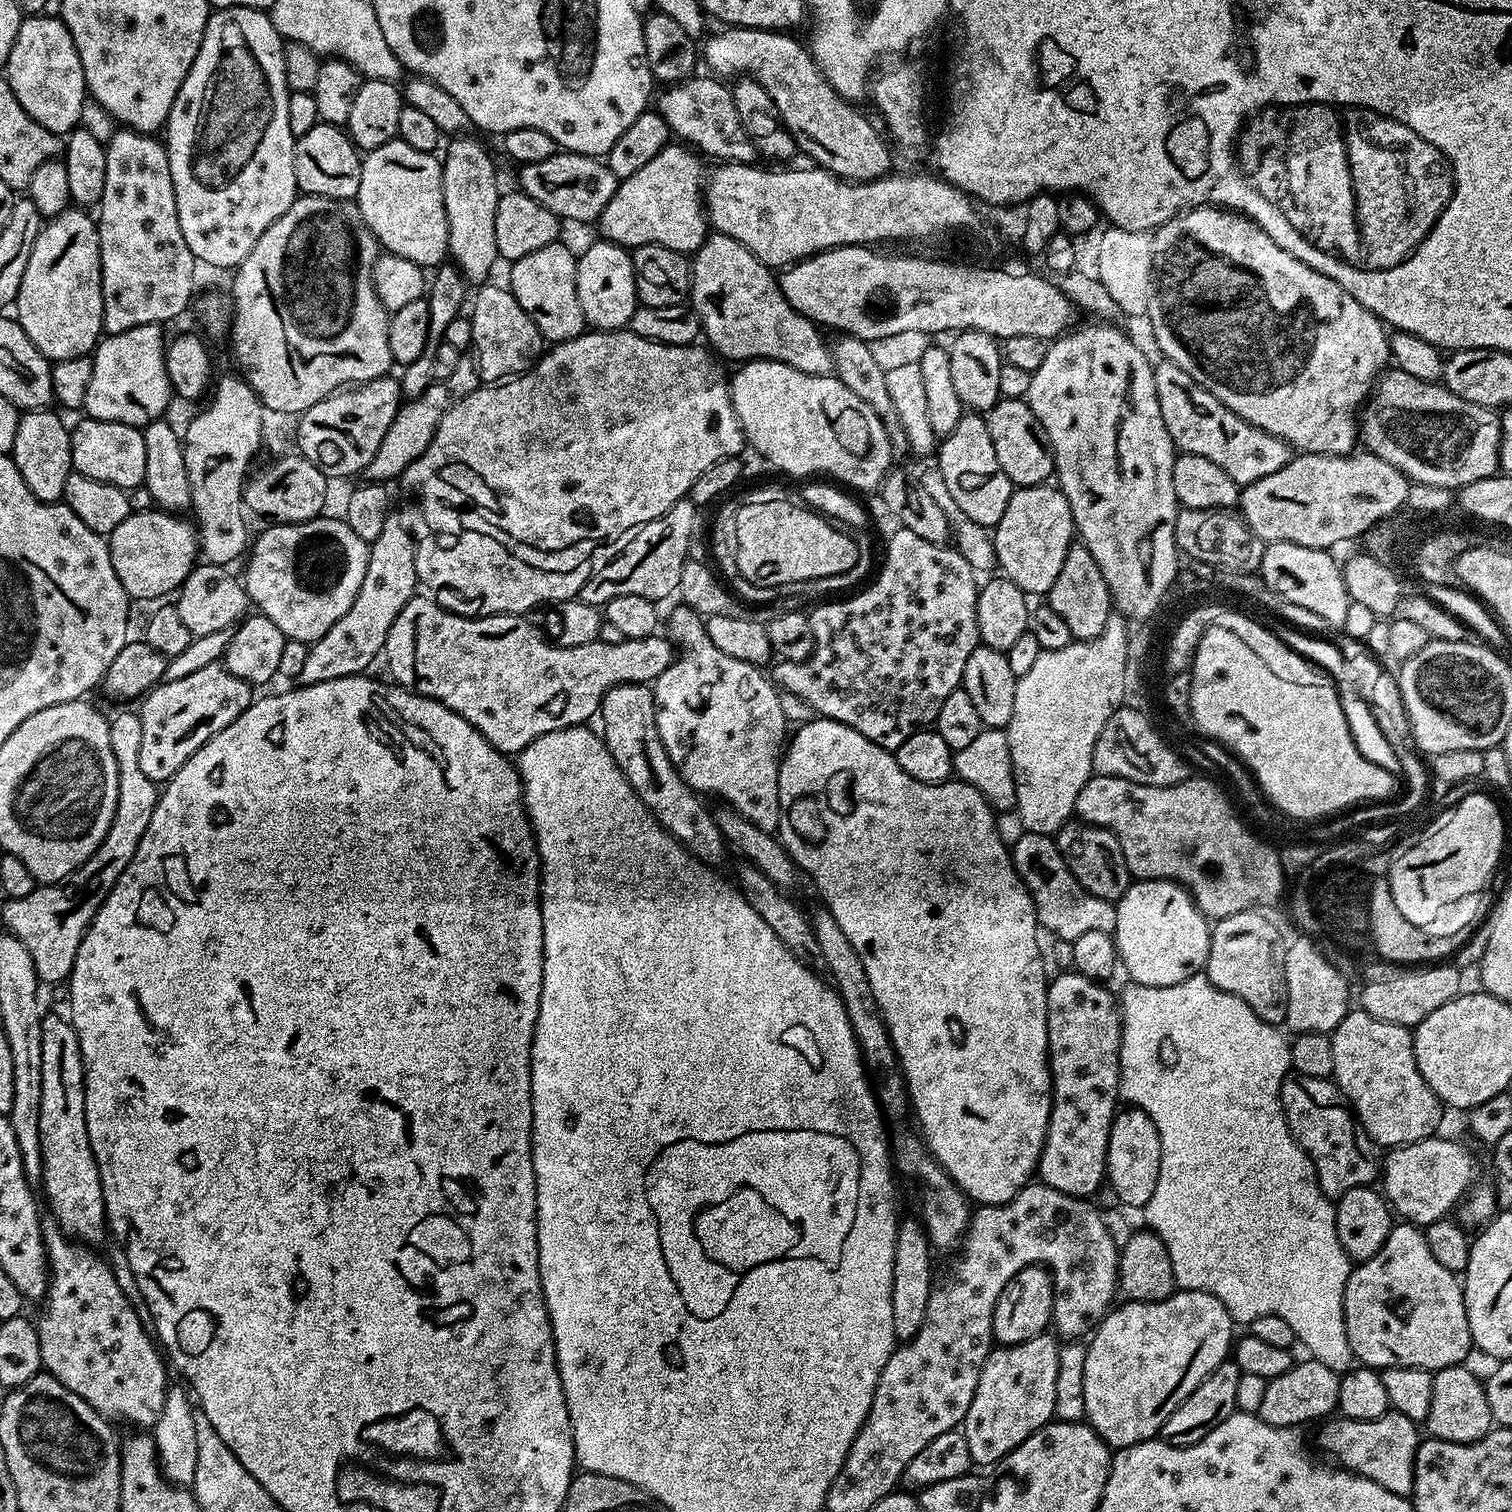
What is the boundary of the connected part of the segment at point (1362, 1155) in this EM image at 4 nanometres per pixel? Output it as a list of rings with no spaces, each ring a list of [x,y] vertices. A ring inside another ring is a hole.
[[[1292,1072],[1284,1077],[1280,1101],[1288,1129],[1312,1159],[1318,1182],[1329,1198],[1338,1198],[1355,1188],[1367,1188],[1375,1176],[1377,1179],[1377,1145],[1364,1133],[1352,1105],[1335,1082]]]

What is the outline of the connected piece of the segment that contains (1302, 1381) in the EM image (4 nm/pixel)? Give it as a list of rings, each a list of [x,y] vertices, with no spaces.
[[[1304,1358],[1301,1364],[1300,1361],[1293,1363],[1286,1374],[1278,1374],[1278,1378],[1268,1381],[1258,1415],[1275,1428],[1299,1429],[1300,1424],[1308,1424],[1311,1420],[1323,1421],[1337,1411],[1340,1378],[1341,1373],[1330,1370],[1330,1366],[1322,1366],[1322,1362]]]

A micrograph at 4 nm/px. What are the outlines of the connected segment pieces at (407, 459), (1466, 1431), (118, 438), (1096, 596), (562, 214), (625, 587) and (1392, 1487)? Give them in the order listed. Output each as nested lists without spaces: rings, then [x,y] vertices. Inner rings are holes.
[[[468,354],[461,355],[458,367],[454,369],[454,374],[450,374],[450,378],[432,383],[422,395],[411,397],[396,411],[394,422],[390,422],[390,430],[386,430],[386,438],[382,438],[382,446],[378,446],[378,454],[374,454],[367,466],[367,479],[372,482],[388,482],[391,476],[403,477],[404,472],[426,450],[426,446],[430,446],[446,413],[458,402],[462,402],[462,398],[475,392],[481,384],[475,359]]]
[[[1468,1366],[1439,1369],[1432,1377],[1430,1414],[1426,1421],[1427,1435],[1437,1440],[1473,1444],[1492,1431],[1494,1421],[1490,1402],[1486,1402],[1485,1381],[1480,1380]]]
[[[84,418],[77,428],[73,427],[71,429],[72,434],[72,467],[77,472],[86,474],[86,478],[98,478],[98,482],[106,482],[107,484],[113,484],[119,488],[125,490],[131,490],[133,488],[139,488],[143,485],[144,475],[146,474],[146,442],[144,441],[144,433],[139,427],[130,424],[119,424],[113,420],[93,420],[91,418]]]
[[[1073,542],[1066,550],[1066,562],[1062,562],[1062,570],[1058,578],[1054,578],[1054,586],[1046,594],[1046,603],[1070,626],[1073,640],[1093,640],[1102,634],[1108,619],[1114,615],[1112,608],[1114,593],[1108,589],[1106,578],[1102,578],[1102,570],[1098,562],[1094,562],[1094,554],[1086,550],[1082,542]]]
[[[563,150],[557,151],[545,161],[525,164],[519,171],[519,189],[564,222],[597,221],[619,184],[616,175],[609,170],[605,161]]]
[[[685,498],[674,502],[674,506],[654,522],[646,522],[635,529],[608,564],[585,582],[578,598],[587,604],[602,606],[610,602],[610,598],[618,598],[622,594],[642,594],[642,598],[657,602],[663,602],[671,592],[673,595],[680,587],[682,566],[690,559],[691,552],[688,551],[692,548],[692,535],[696,532],[696,512],[697,505]]]
[[[1389,1410],[1382,1418],[1373,1420],[1349,1420],[1347,1418],[1328,1418],[1319,1425],[1316,1444],[1339,1467],[1386,1486],[1390,1494],[1405,1498],[1412,1494],[1412,1475],[1414,1458],[1422,1439],[1417,1421],[1406,1418],[1406,1414]],[[1336,1459],[1336,1460],[1335,1460]]]

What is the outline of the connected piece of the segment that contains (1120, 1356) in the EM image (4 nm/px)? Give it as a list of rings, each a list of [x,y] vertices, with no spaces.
[[[1177,1290],[1165,1300],[1155,1300],[1154,1302],[1142,1302],[1141,1300],[1128,1300],[1124,1305],[1113,1307],[1108,1315],[1096,1325],[1091,1333],[1092,1341],[1087,1341],[1087,1354],[1085,1362],[1085,1378],[1083,1379],[1083,1397],[1085,1399],[1086,1422],[1104,1439],[1109,1449],[1119,1450],[1129,1448],[1135,1444],[1141,1444],[1143,1440],[1153,1439],[1159,1433],[1160,1427],[1174,1414],[1174,1410],[1181,1404],[1190,1393],[1198,1387],[1214,1369],[1225,1360],[1229,1359],[1234,1348],[1234,1321],[1232,1315],[1214,1298],[1214,1294],[1209,1292],[1199,1292],[1198,1290]]]

